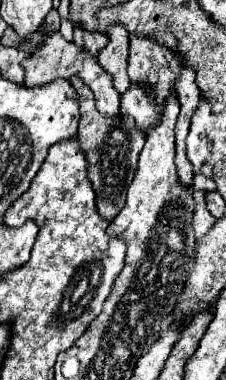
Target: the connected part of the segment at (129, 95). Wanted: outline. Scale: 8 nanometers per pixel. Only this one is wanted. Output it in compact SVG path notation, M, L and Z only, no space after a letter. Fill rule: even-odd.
M129 88L123 96L121 96L121 116L131 116L135 120L135 126L141 134L147 134L151 128L155 128L159 124L159 112L161 108L155 108L155 104L151 104L147 92L143 92L143 88Z

